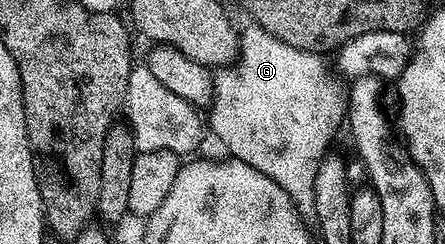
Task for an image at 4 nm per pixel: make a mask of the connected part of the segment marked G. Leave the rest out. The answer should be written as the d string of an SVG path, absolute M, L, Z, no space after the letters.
M249 25L240 36L240 59L215 75L215 99L208 124L233 159L260 170L293 200L297 212L308 222L315 214L314 180L329 146L348 116L347 97L330 86L321 55L300 51L272 37L258 25Z

